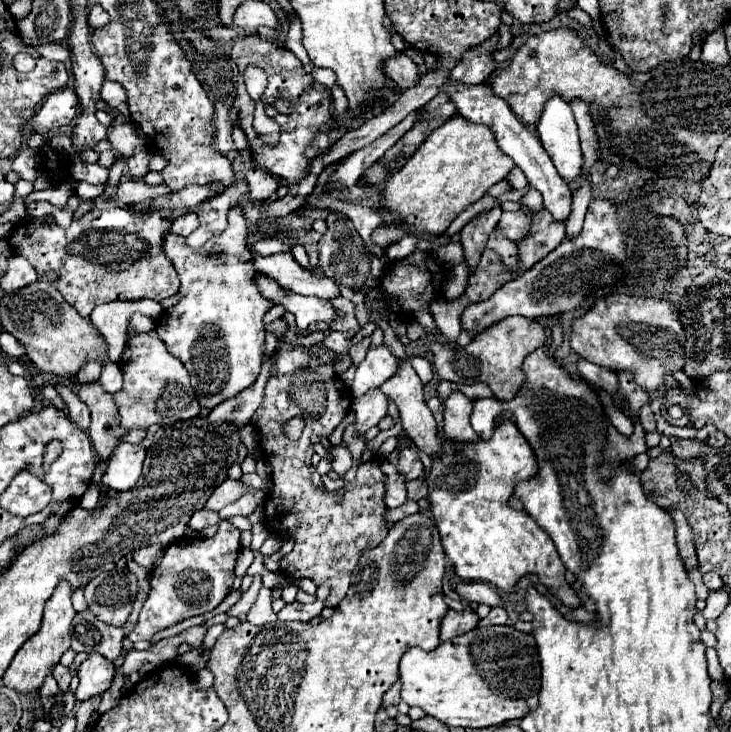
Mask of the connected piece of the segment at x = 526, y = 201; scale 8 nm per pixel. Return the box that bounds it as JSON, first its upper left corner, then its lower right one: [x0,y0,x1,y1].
[522,189,542,211]

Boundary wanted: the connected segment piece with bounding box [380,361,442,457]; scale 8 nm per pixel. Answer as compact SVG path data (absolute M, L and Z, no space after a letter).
M398 361L398 369L396 373L380 385L380 389L386 393L386 397L390 397L400 413L400 421L402 421L402 429L406 431L406 435L416 443L418 449L422 449L426 455L436 457L442 447L440 447L440 439L438 439L438 427L434 421L432 411L428 409L426 401L424 401L424 393L422 393L422 381L416 375L416 371L412 369L412 365L408 361Z

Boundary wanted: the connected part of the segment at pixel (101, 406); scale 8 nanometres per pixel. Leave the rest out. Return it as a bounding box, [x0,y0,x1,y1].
[78,381,126,459]

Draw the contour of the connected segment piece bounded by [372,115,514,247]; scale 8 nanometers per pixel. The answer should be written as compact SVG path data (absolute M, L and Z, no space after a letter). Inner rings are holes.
M462 115L450 117L428 135L418 151L402 165L398 173L390 175L384 185L384 209L398 213L404 229L378 229L372 233L372 241L380 247L388 247L408 231L426 231L434 235L444 233L458 213L486 195L494 183L506 179L512 167L514 161L498 151L494 133L488 125L470 123Z

